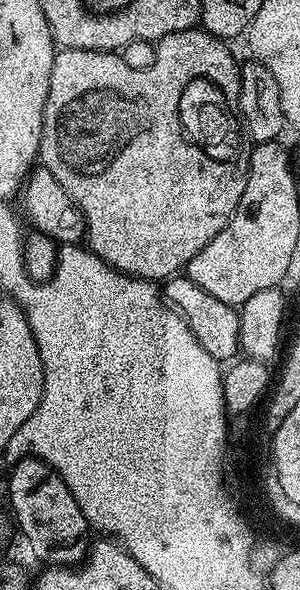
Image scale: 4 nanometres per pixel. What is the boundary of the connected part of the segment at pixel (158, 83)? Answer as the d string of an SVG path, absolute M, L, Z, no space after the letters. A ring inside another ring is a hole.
M197 27L194 29L187 29L182 34L182 40L184 41L180 45L180 58L177 61L172 61L167 65L166 62L160 61L157 65L148 65L145 69L131 69L126 62L123 61L119 52L113 51L110 53L99 53L98 51L86 51L85 49L65 49L61 48L56 54L54 59L54 67L50 71L50 91L46 95L46 107L44 108L44 118L42 119L42 135L40 136L40 151L38 154L39 164L46 167L46 171L50 171L50 175L54 175L54 179L58 179L58 183L62 186L62 191L66 191L66 195L70 195L70 199L80 209L81 215L87 221L87 234L86 234L86 245L87 248L91 249L94 255L98 255L106 262L111 269L116 269L120 273L129 273L131 277L142 277L145 281L151 281L153 283L163 282L169 277L175 277L181 272L189 263L190 259L194 259L194 255L198 255L198 251L202 251L202 247L206 247L206 243L210 243L210 239L214 239L214 235L218 235L218 231L222 231L222 227L226 227L228 220L234 215L234 211L238 207L238 203L242 199L242 191L246 191L246 179L248 178L248 155L242 155L240 161L236 163L212 163L210 159L204 159L204 157L196 157L196 159L166 159L164 161L164 169L170 169L170 171L162 171L162 149L160 149L160 127L162 127L162 115L168 115L172 109L177 109L178 103L180 102L180 96L182 91L200 91L200 85L208 85L212 83L214 85L214 75L226 75L222 73L220 69L233 69L238 64L237 58L232 57L232 53L227 49L225 42L219 37L212 36L211 33L205 33L203 28Z

